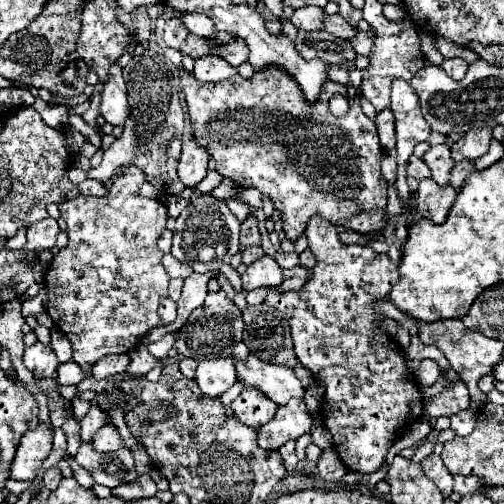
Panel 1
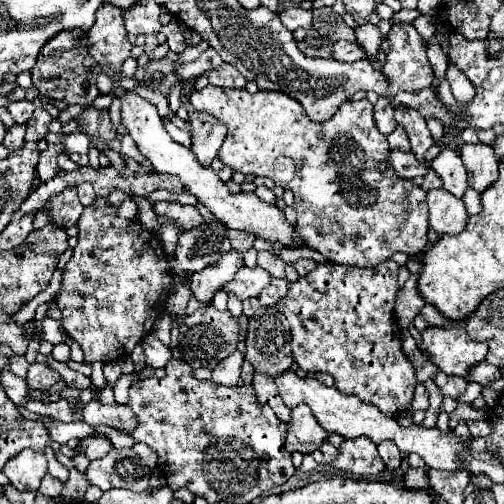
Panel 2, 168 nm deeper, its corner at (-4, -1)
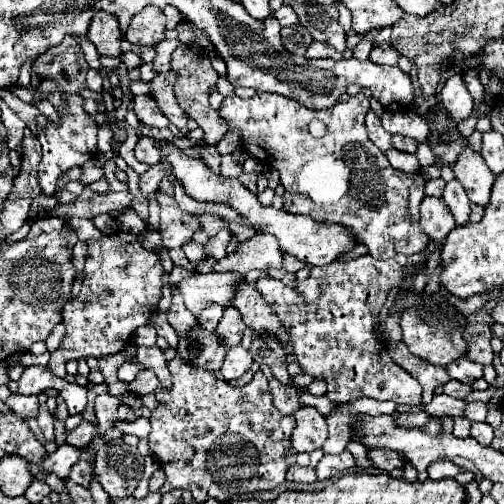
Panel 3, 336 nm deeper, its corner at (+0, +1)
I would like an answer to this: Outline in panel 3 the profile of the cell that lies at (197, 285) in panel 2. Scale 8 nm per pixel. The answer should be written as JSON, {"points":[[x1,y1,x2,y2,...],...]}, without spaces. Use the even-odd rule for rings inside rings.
{"points":[[257,233,245,241,235,253,223,257,215,265,215,273,235,271,247,275,249,271,267,271,269,267,283,267,283,251,269,233]]}

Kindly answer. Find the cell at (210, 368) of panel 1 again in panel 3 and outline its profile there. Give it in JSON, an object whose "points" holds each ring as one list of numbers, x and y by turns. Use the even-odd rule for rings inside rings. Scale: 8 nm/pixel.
{"points":[[241,345,237,347,231,347,227,351,227,357,225,357,225,363,221,367,221,373,225,377,225,381,231,381,231,379,239,379,243,377,245,371,249,371,253,365,253,359,251,359,251,353,247,349,243,349]]}

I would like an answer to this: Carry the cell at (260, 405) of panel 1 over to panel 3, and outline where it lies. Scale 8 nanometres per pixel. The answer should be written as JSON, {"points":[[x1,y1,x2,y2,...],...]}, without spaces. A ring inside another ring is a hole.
{"points":[[261,365,261,371,265,373,265,377,269,379,269,389,271,389,271,393,273,393,273,403,275,403,275,407,283,413,283,415,293,415,301,405,299,405,299,391,301,389,297,389,295,385,281,385,275,377,273,377,273,373,271,373,271,369,267,367,267,365]]}

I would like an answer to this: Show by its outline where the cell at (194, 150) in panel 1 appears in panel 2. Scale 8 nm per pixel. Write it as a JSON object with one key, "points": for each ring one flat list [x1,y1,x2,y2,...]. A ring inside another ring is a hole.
{"points":[[187,103,187,109,189,109,189,121,187,123,191,127,191,139,193,139,191,151,195,153,197,161,203,167,209,167,211,161,217,157,221,143,225,141,227,129,223,123,217,123,217,119,213,119,211,115,197,113,189,103]]}

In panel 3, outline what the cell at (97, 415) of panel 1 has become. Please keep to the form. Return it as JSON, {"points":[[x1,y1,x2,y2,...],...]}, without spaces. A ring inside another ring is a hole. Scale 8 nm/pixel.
{"points":[[179,357,169,363,169,371,173,373,173,387,169,391,163,391,159,387,155,391,155,397,163,401,163,405,153,409,153,415,149,419,151,435,147,439,151,453,159,459,161,469,167,477,165,485,161,487,161,495,183,489,191,491,195,503,205,503,207,499,225,503,243,493,275,489,285,481,287,469,295,463,291,445,293,415,277,413,267,387,267,377,263,377,261,371,255,373,253,381,245,387,231,387,205,369,185,365]]}

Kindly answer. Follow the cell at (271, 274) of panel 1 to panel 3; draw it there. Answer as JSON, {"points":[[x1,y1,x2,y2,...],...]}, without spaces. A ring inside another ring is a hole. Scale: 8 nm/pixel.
{"points":[[193,273,191,277,179,281,175,287,183,295,185,307,193,315,199,315,213,303,227,305,237,287,237,279,241,279,239,273]]}

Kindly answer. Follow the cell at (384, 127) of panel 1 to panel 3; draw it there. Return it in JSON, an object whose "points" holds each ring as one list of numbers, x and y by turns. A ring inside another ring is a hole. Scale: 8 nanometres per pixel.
{"points":[[395,135,393,137,393,147,395,149,399,149,399,151,403,151,403,153,415,153,417,151,417,141,413,141,413,139,407,139,407,137,401,137,401,135]]}

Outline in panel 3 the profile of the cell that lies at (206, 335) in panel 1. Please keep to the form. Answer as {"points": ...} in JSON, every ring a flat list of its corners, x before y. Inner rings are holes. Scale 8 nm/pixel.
{"points":[[203,327,193,329,187,333,187,337,179,339,177,355,183,361,191,361,195,367,207,369,207,371,219,371,225,359,227,347,219,341,217,333,205,331]]}

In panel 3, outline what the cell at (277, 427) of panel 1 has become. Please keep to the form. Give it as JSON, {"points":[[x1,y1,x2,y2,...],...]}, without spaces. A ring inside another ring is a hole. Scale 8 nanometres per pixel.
{"points":[[301,407,297,409,295,419,297,419,297,427,291,437,295,451,311,453,323,447,323,443,327,441,327,423,321,417,321,413,317,413,317,409,313,407]]}

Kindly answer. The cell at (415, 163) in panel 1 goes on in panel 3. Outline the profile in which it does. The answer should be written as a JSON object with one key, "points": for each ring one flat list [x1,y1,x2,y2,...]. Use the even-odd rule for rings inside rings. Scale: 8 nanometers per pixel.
{"points":[[431,179,425,185,425,195,429,195,429,197,441,197,443,189,445,189,445,181,443,179]]}

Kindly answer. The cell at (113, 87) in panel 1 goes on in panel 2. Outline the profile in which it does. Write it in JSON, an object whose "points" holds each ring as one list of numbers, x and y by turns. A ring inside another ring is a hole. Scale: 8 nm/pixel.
{"points":[[127,89,125,95,121,97,121,123,125,125,127,133,135,141,141,155,145,155,151,161,155,171,179,175,185,189,189,193,193,193,229,229,243,229,247,233,253,233,255,237,271,239,271,241,277,239,285,247,293,247,293,225,287,223,285,215,275,205,261,201,255,193,241,191,237,195,231,195,229,189,225,187,225,183,213,173,211,167,201,167,197,163,195,155,191,153,191,149,187,149,171,139,171,135,167,133,167,129,163,125,163,119,157,113,157,107,151,105,149,101,145,101,143,97,139,97,133,89]]}

